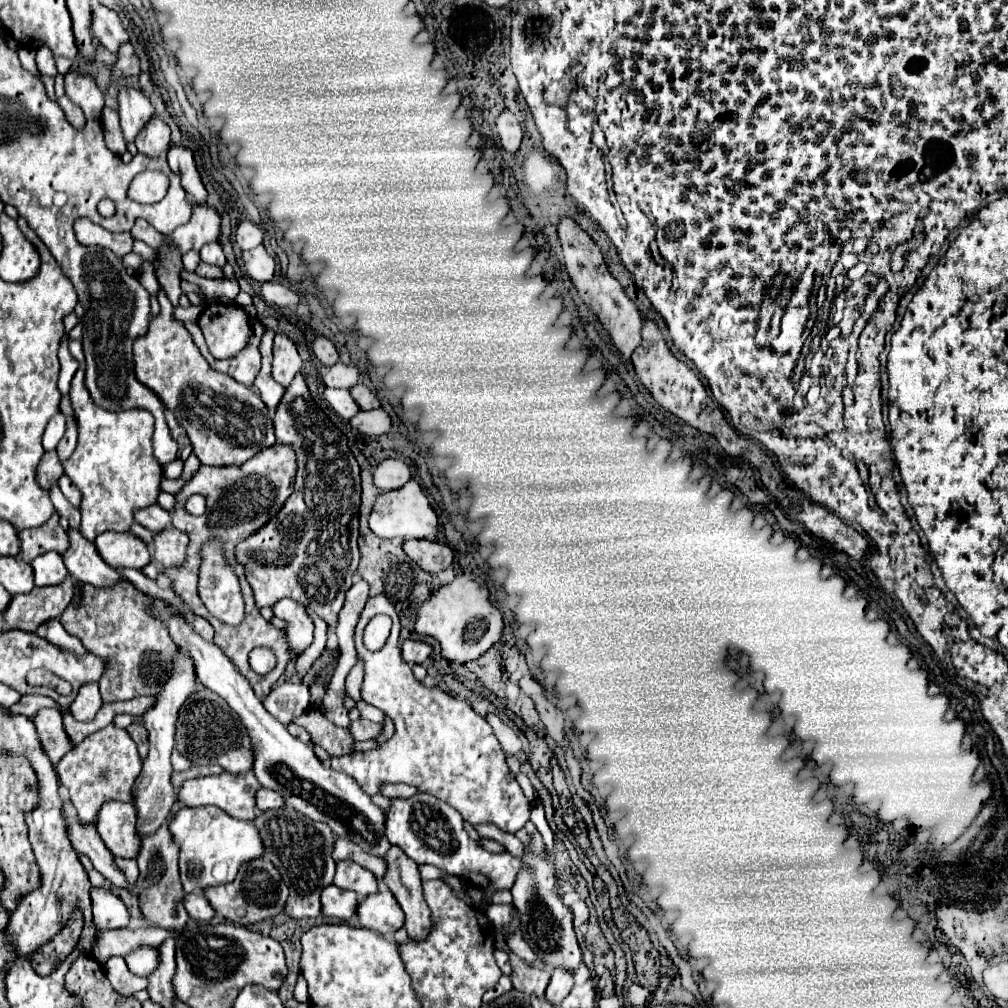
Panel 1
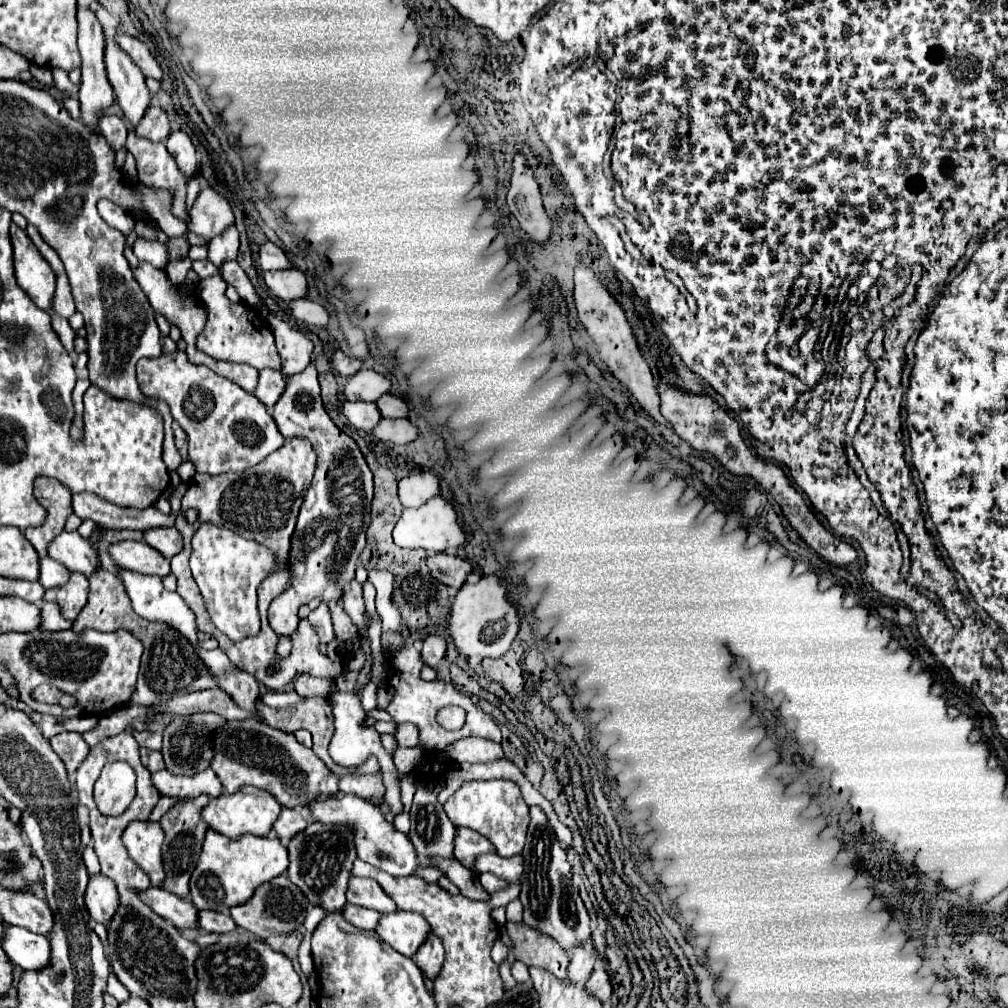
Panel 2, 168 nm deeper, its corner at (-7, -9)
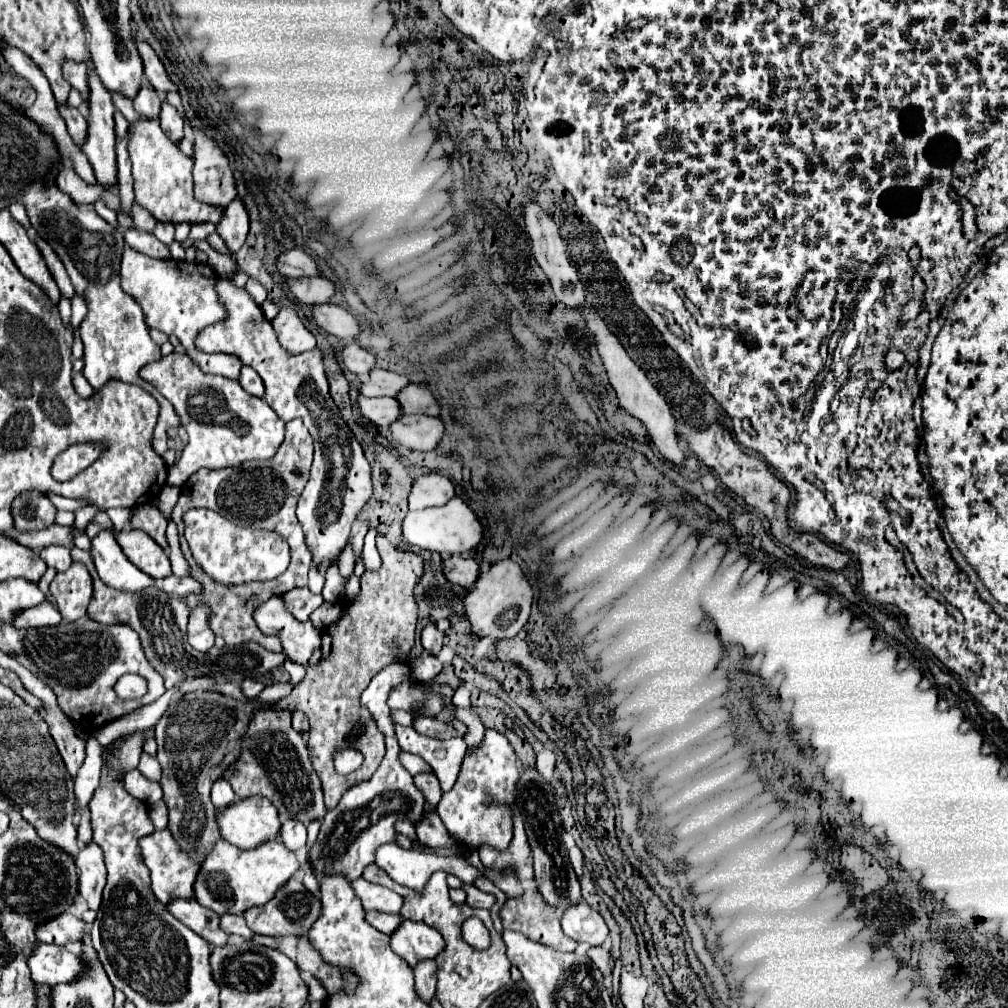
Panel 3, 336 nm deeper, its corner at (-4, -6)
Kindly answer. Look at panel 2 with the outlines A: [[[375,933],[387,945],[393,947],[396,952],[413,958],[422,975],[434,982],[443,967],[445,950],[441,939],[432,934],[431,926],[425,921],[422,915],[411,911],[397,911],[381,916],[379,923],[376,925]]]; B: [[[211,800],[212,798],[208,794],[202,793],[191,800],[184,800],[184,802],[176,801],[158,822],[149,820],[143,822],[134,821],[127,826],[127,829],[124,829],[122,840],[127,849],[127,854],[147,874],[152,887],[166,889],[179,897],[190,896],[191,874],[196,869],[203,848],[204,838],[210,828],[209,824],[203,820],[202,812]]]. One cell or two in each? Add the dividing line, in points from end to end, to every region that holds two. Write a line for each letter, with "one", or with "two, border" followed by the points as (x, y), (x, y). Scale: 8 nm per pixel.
A: two, border (432, 934), (420, 945), (413, 957)
B: two, border (158, 821), (164, 832), (161, 857), (165, 876), (162, 888)

